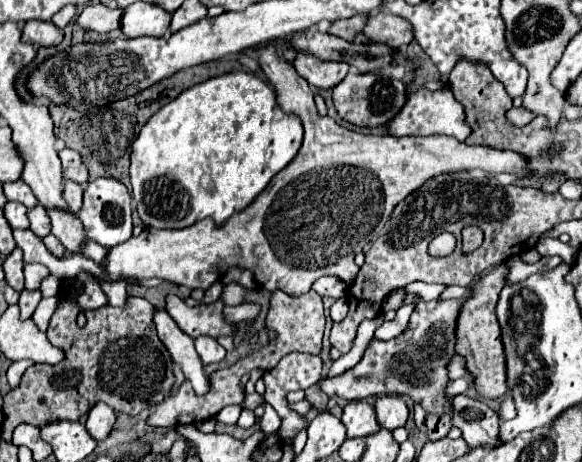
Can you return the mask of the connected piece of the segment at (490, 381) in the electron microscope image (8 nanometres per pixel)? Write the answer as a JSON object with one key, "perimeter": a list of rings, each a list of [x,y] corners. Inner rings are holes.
{"perimeter":[[[500,264],[498,268],[490,270],[484,278],[476,282],[472,288],[472,298],[468,298],[460,310],[458,316],[458,328],[456,328],[456,352],[466,358],[470,374],[476,378],[474,386],[476,390],[486,396],[498,400],[502,394],[508,392],[506,388],[506,366],[504,366],[504,352],[502,352],[502,340],[500,340],[500,326],[496,320],[496,302],[498,294],[504,286],[506,266]]]}

